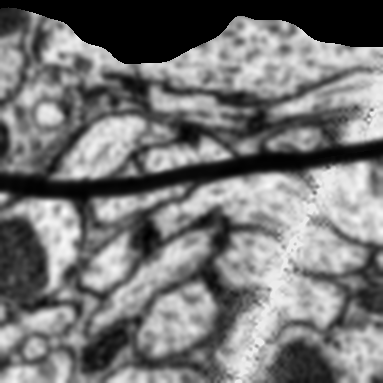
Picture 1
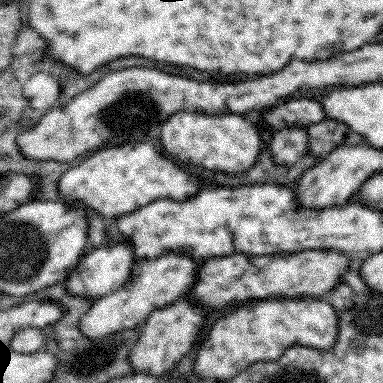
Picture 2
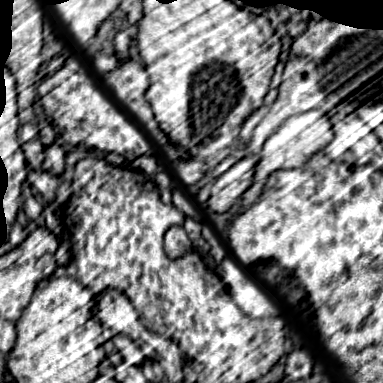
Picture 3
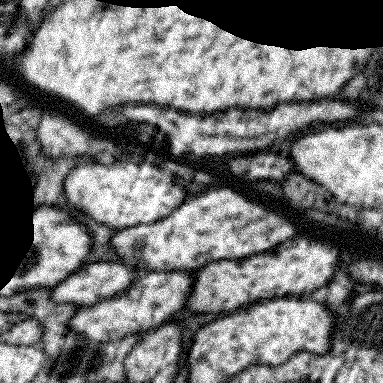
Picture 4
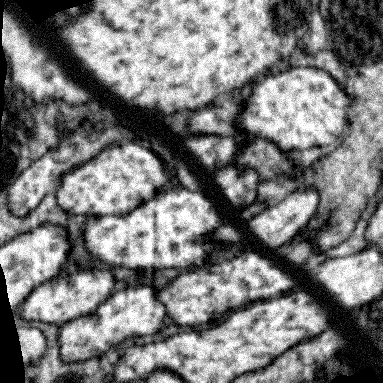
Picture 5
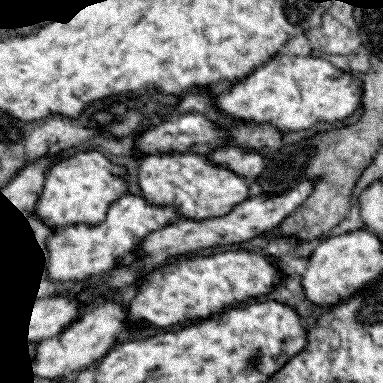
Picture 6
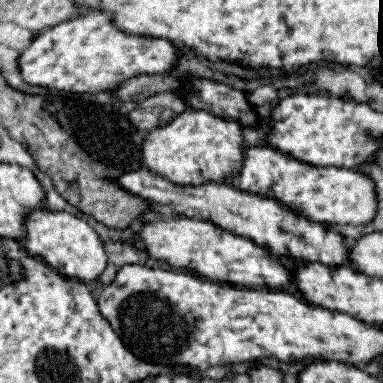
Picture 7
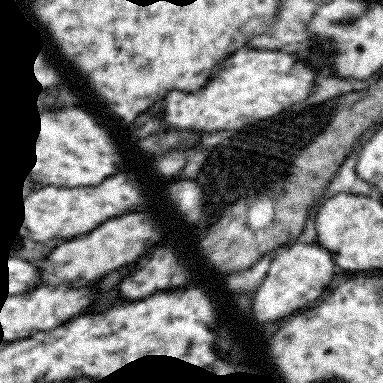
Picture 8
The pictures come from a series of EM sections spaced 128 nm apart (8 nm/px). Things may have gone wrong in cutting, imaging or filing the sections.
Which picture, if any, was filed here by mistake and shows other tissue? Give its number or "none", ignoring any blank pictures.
3

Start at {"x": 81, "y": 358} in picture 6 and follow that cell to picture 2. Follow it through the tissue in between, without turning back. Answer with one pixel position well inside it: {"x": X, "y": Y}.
{"x": 156, "y": 282}

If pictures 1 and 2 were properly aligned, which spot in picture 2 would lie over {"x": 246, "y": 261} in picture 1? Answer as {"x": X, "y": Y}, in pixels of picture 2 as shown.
{"x": 247, "y": 277}

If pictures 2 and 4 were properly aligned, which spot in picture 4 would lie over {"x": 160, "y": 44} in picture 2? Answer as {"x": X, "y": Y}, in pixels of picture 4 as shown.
{"x": 160, "y": 87}

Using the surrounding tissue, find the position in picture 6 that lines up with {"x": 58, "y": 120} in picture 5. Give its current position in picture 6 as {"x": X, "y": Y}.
{"x": 44, "y": 123}

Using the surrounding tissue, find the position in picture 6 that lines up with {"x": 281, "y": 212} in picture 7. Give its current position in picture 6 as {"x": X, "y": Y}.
{"x": 107, "y": 263}

